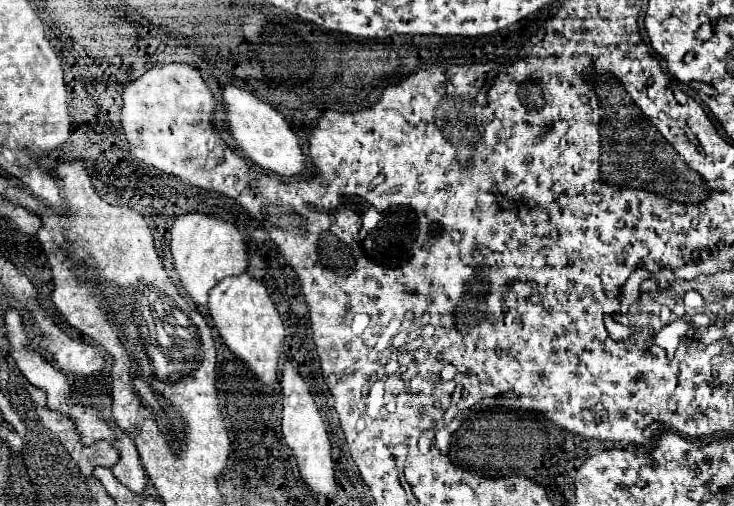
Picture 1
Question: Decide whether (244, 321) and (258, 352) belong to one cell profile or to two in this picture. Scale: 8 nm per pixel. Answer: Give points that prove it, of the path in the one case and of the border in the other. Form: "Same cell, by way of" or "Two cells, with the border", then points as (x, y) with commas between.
Same cell, by way of (255, 325)

